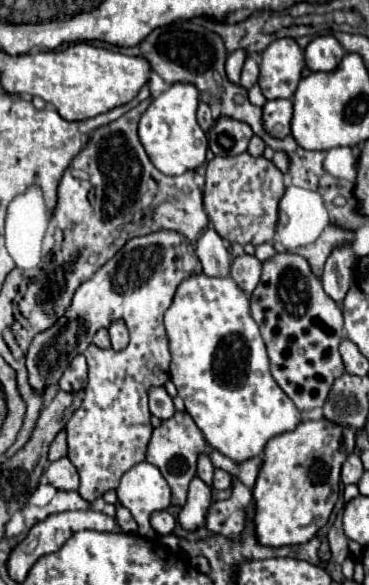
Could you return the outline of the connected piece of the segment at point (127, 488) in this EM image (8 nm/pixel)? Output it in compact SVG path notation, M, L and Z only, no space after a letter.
M142 461L134 465L120 481L118 503L124 505L138 523L138 535L146 539L156 539L156 531L150 525L150 517L156 511L166 511L170 507L170 487L162 473Z

